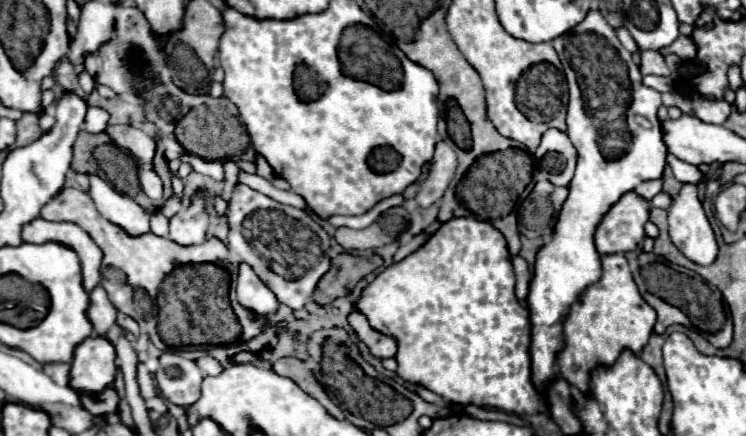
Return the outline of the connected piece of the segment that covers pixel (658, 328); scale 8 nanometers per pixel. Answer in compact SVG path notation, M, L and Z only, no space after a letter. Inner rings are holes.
M641 284L641 294L643 294L643 298L645 298L645 300L655 308L655 312L657 312L657 324L655 324L655 332L657 332L657 334L663 334L663 332L665 332L669 326L673 326L673 324L683 324L683 326L689 326L689 328L693 327L691 320L689 320L679 308L663 302L661 298L657 298L657 296L651 294L649 290L645 290L643 284Z

